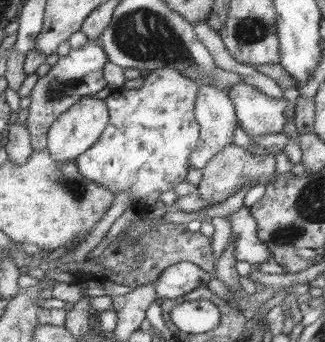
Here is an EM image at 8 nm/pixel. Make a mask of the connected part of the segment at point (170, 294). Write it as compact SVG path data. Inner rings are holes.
M188 261L168 267L155 282L155 293L162 299L179 299L208 284L211 275Z

